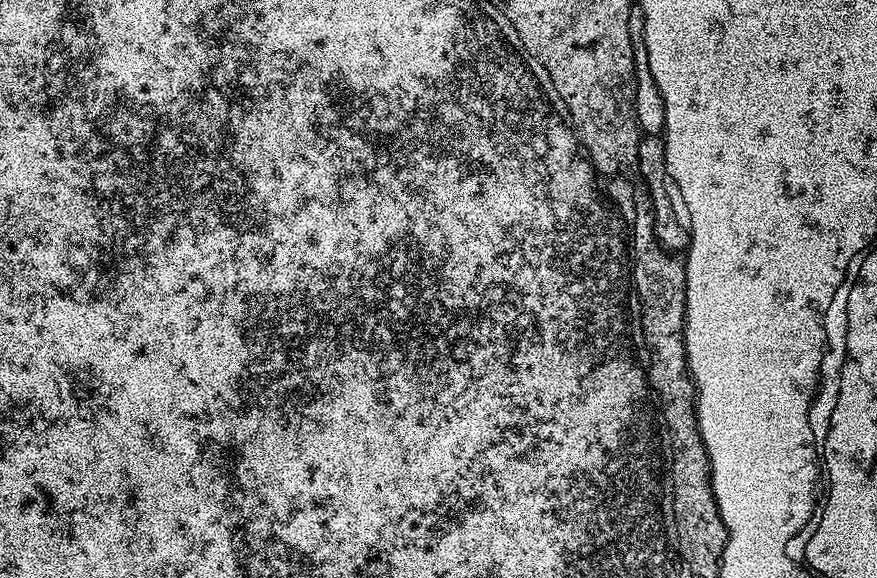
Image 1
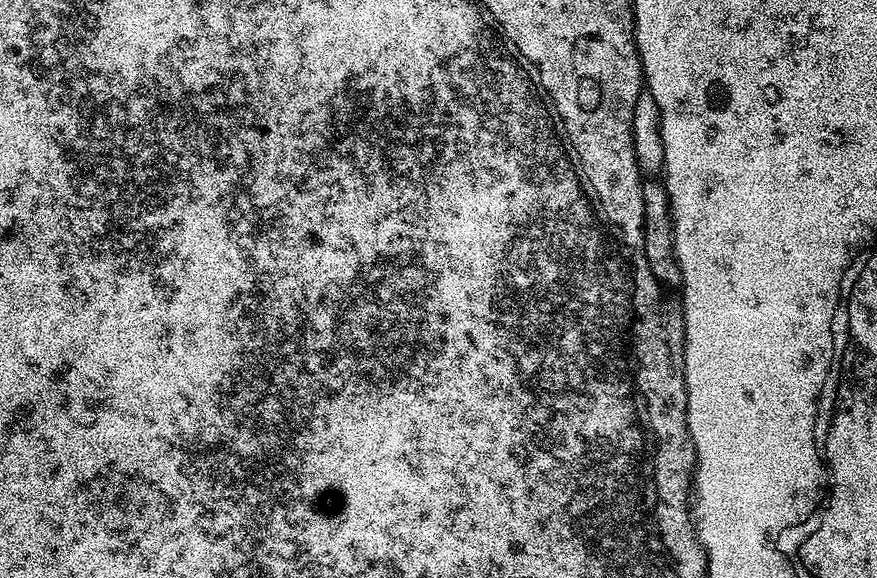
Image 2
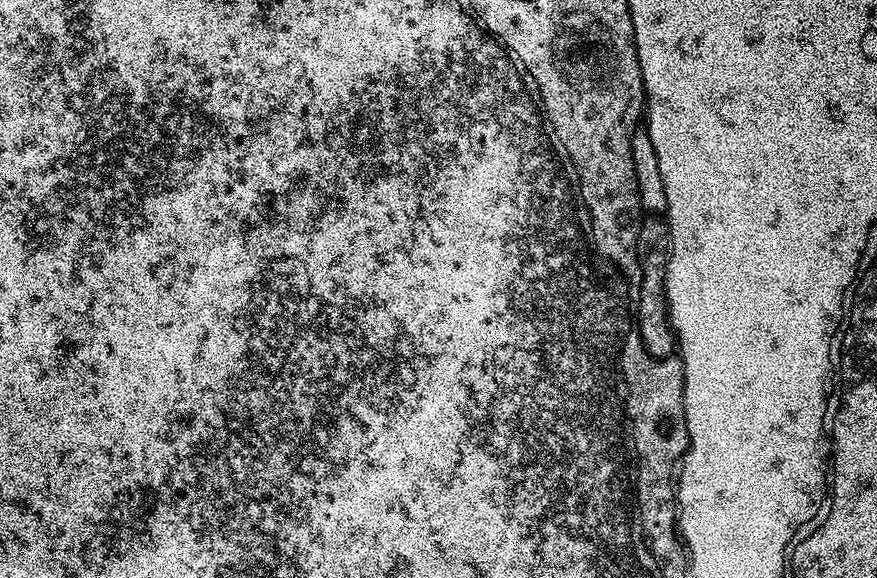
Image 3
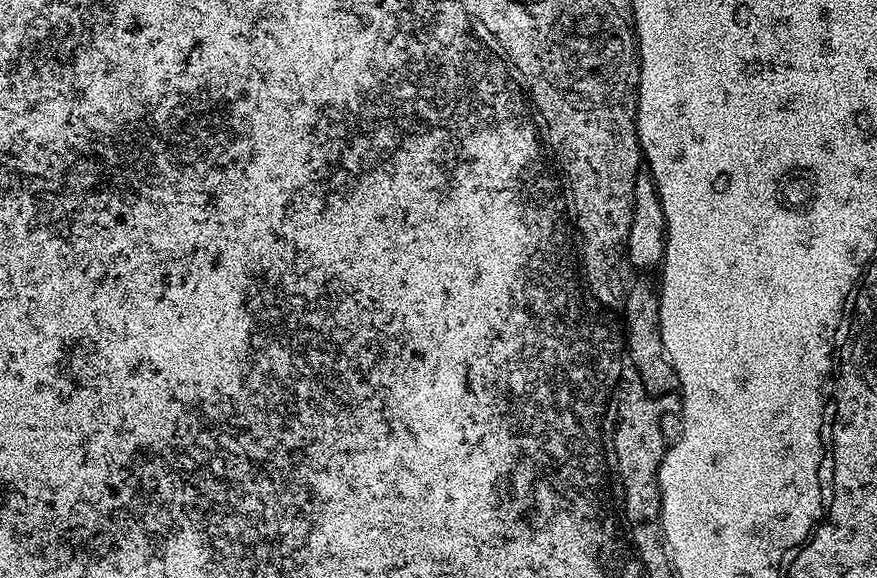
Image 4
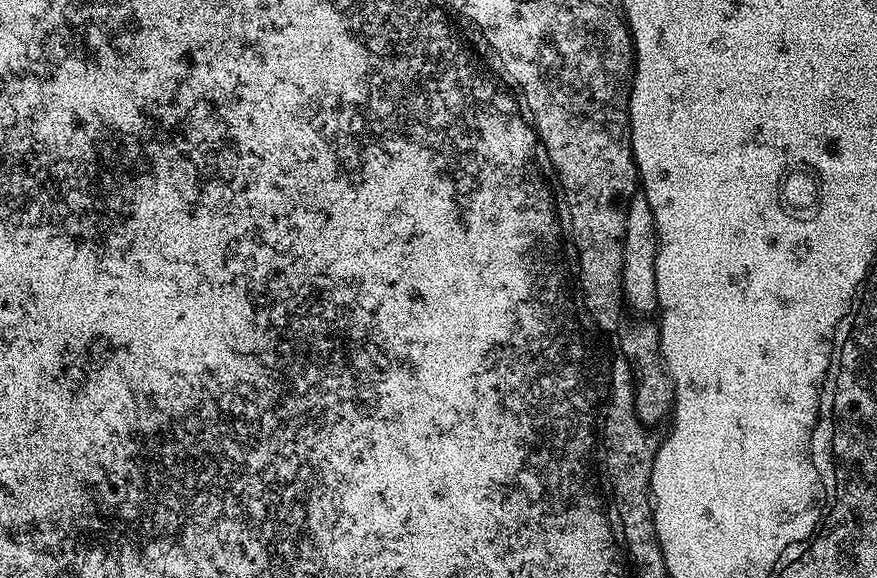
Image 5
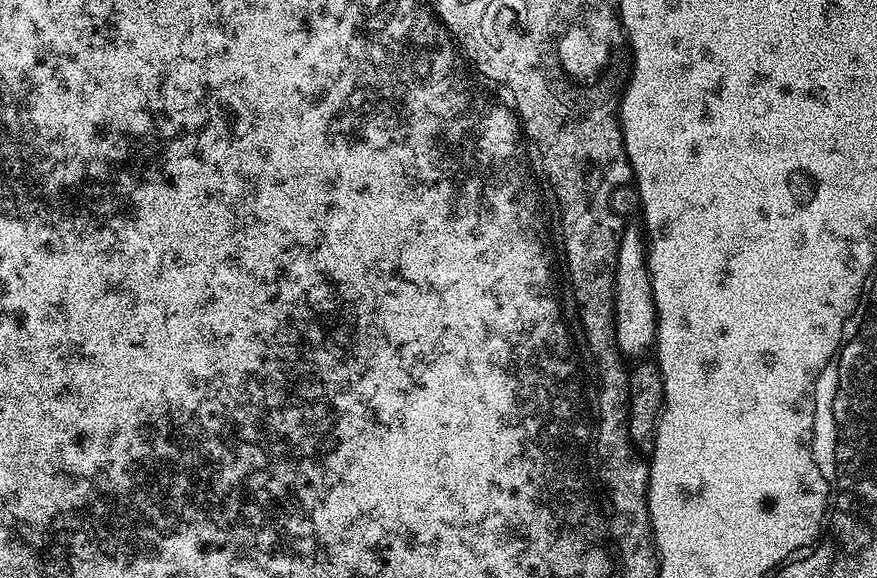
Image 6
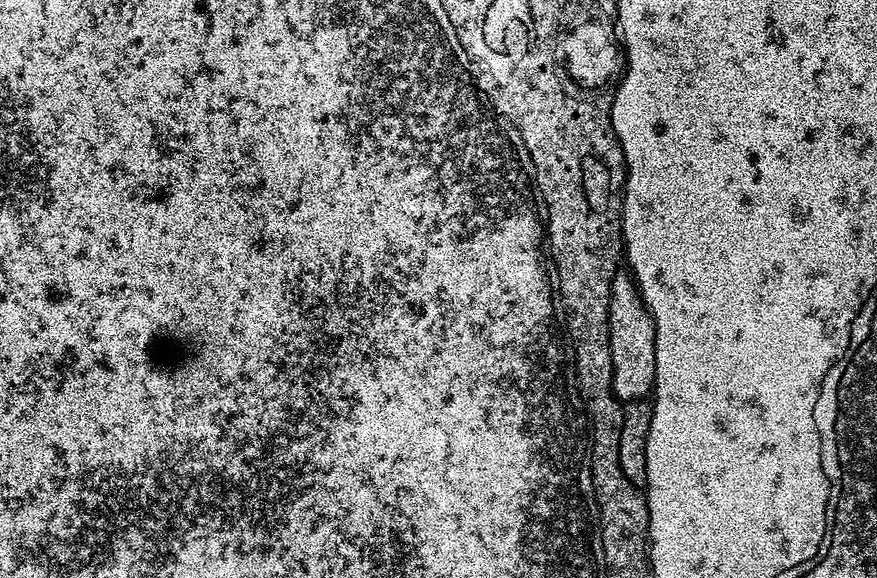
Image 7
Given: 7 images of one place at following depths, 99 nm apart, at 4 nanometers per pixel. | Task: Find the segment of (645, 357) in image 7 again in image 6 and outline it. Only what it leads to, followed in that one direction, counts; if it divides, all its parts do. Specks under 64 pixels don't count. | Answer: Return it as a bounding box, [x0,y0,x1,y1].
[614,226,656,358]

